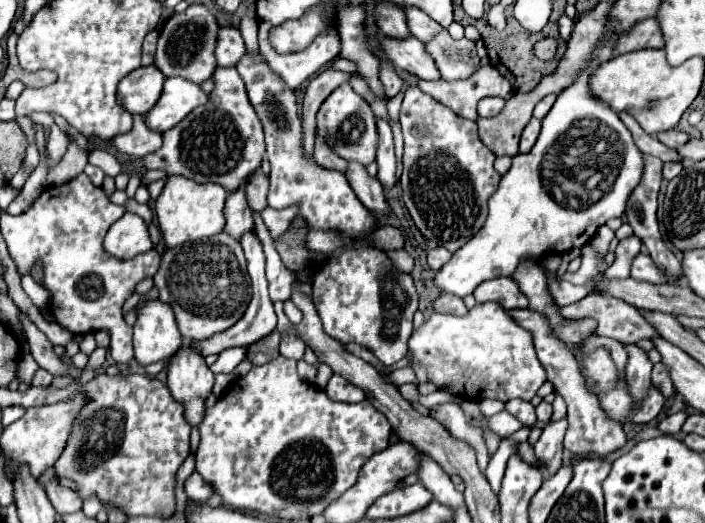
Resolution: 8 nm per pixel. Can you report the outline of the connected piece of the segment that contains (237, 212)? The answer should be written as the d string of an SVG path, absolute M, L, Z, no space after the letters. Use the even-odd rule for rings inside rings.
M244 186L236 190L236 194L228 194L228 200L224 206L224 218L226 218L224 232L232 236L236 242L240 242L246 232L256 232L252 210L248 208L244 198Z

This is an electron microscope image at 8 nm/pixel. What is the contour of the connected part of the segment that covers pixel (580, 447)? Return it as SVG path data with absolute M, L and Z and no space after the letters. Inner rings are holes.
M530 308L506 310L506 314L510 318L516 318L516 322L532 334L538 360L542 362L544 370L548 372L548 378L554 384L554 388L564 396L564 400L568 404L568 434L564 438L564 448L568 448L572 454L580 454L580 456L584 456L588 452L608 456L610 452L622 448L626 444L626 434L624 434L622 426L618 422L614 422L612 418L608 418L604 414L600 402L596 400L596 396L590 394L574 356L570 354L568 346L564 346L564 342L560 342L560 338L556 338L556 334L552 332L552 328L548 324L548 318Z

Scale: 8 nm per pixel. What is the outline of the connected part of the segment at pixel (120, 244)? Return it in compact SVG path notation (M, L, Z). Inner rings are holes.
M126 212L120 220L116 220L110 226L104 238L104 248L116 258L124 258L124 260L150 250L152 238L146 222L140 216Z

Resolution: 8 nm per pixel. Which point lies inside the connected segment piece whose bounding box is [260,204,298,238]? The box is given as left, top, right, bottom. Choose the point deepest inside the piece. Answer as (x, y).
(277, 221)

